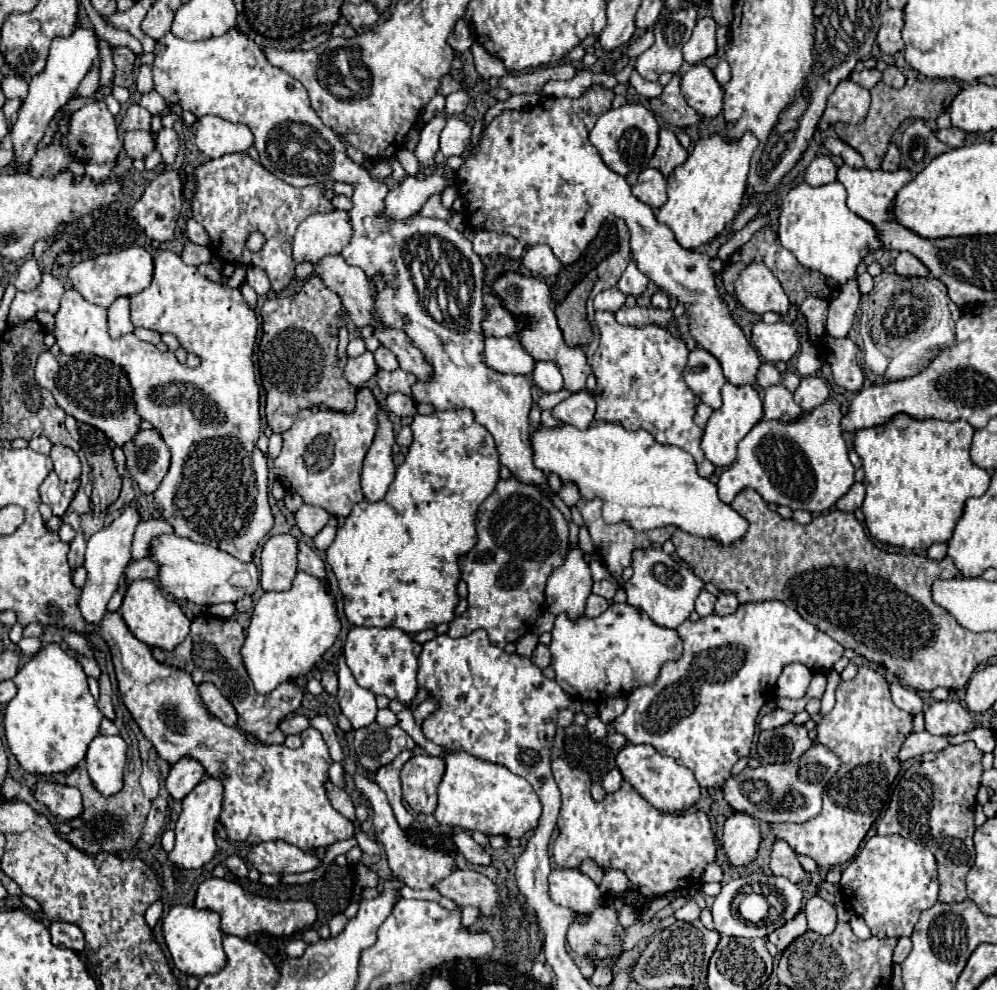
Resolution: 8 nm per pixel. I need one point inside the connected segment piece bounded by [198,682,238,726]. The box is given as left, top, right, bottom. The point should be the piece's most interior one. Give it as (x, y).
(212, 699)

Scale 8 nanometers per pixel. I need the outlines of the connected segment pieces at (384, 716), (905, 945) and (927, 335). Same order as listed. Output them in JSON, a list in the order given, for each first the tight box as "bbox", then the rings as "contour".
[{"bbox":[376,708,396,728],"contour":[[[390,708],[378,710],[376,722],[378,722],[378,724],[382,724],[382,728],[390,728],[390,726],[394,726],[394,724],[396,724],[396,714],[394,714]]]},{"bbox":[894,938,912,964],"contour":[[[900,938],[898,944],[896,944],[896,950],[894,950],[894,962],[896,962],[896,964],[904,962],[904,958],[910,954],[910,950],[912,950],[910,938]]]},{"bbox":[866,272,962,384],"contour":[[[882,272],[874,277],[874,288],[868,295],[876,298],[876,308],[872,316],[872,340],[878,346],[888,346],[892,350],[904,352],[890,360],[886,374],[876,376],[866,372],[868,380],[874,384],[902,380],[914,376],[926,368],[926,364],[946,346],[954,344],[954,324],[962,316],[960,306],[956,306],[946,296],[946,286],[942,294],[942,284],[934,278],[904,278],[896,273]]]}]

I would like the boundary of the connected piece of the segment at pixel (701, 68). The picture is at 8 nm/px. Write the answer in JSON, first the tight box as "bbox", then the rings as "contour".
{"bbox":[680,64,724,118],"contour":[[[696,64],[682,74],[680,90],[682,90],[682,96],[686,98],[686,102],[702,118],[712,118],[722,110],[724,92],[722,92],[720,84],[716,82],[714,72],[704,64]]]}

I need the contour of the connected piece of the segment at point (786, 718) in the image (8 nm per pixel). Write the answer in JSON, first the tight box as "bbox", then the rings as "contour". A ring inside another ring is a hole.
{"bbox":[758,708,794,730],"contour":[[[776,708],[776,710],[768,712],[768,714],[764,714],[760,718],[760,724],[758,726],[760,726],[760,730],[770,730],[770,728],[778,728],[782,724],[788,724],[792,718],[794,718],[792,712],[786,712],[786,710]]]}

